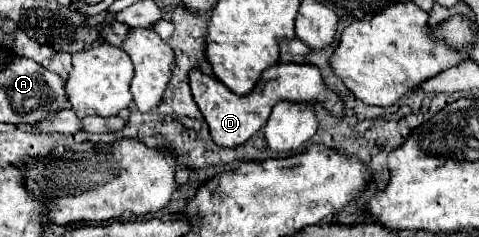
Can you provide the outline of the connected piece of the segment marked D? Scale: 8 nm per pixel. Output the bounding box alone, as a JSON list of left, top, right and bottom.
[190,64,344,146]

